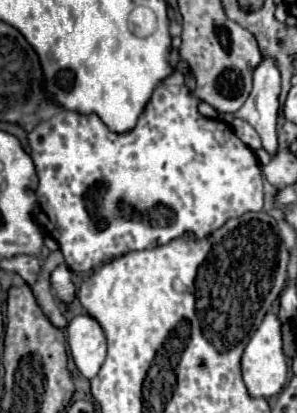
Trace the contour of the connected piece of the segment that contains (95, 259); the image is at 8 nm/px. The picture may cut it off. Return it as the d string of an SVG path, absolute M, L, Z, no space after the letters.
M159 84L153 90L151 100L143 108L143 114L139 116L139 122L127 134L115 134L115 132L107 130L107 126L103 124L103 120L97 114L81 114L81 112L71 112L71 110L63 110L61 114L39 122L29 132L31 156L33 156L33 162L37 166L37 174L39 174L39 186L37 186L37 210L39 212L37 212L37 220L57 240L69 270L89 272L95 266L109 262L111 258L123 256L131 250L145 250L145 248L155 248L157 244L167 244L173 238L179 238L181 234L185 234L189 230L195 232L197 238L205 238L211 232L215 232L217 228L221 228L229 218L239 218L245 212L255 212L255 162L257 162L255 152L249 146L245 146L233 134L229 124L225 124L223 120L201 116L197 112L197 102L199 100L195 96L191 96L185 86L183 86L181 92L171 92L167 86Z

